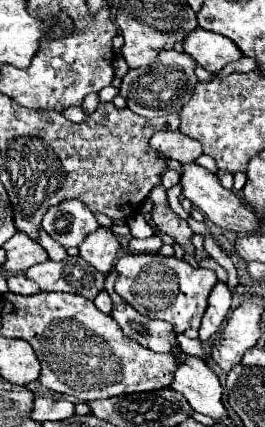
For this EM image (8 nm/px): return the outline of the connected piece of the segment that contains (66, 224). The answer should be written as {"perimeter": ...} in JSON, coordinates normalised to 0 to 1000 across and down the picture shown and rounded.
{"perimeter":[[[234,473],[234,482],[196,482],[166,515],[166,539],[242,581],[294,576],[325,548],[370,534],[355,501],[309,473]]]}

